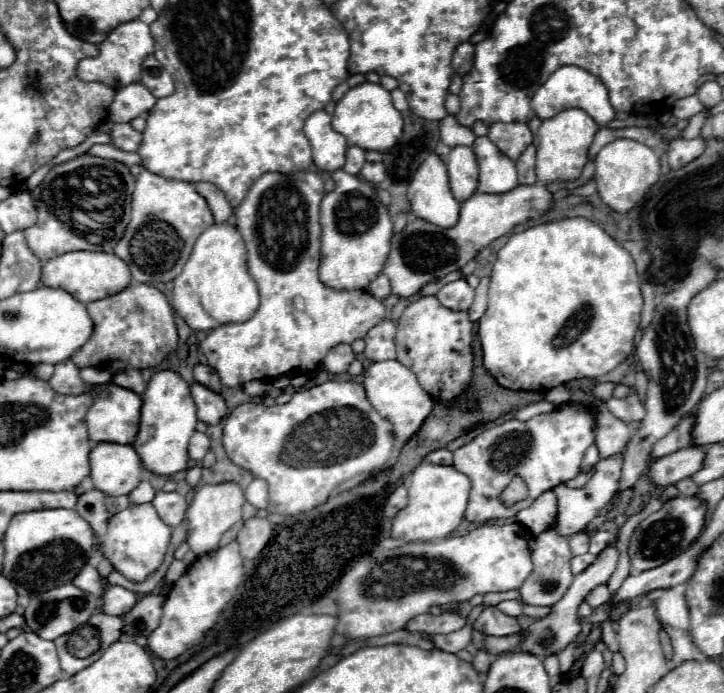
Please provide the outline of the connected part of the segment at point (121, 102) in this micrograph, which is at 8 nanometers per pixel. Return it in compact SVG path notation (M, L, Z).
M134 82L134 84L122 86L116 92L114 102L110 104L110 120L130 122L132 118L150 112L154 104L156 104L156 98L152 96L152 92L148 92L148 88L144 88L144 84Z

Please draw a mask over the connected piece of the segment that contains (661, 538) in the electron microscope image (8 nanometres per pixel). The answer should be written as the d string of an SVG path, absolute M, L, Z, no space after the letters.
M678 494L676 498L670 498L668 502L664 502L664 506L658 512L650 514L644 522L640 522L640 526L630 536L628 554L630 554L632 568L636 568L638 572L656 568L672 560L680 552L684 552L700 536L704 528L704 518L706 518L706 502L698 496Z

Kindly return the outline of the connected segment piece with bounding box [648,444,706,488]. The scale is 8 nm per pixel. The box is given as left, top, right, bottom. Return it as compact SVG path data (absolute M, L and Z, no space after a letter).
M690 444L690 446L674 452L674 454L658 458L650 466L648 476L656 486L662 486L662 488L676 484L678 480L696 474L704 466L704 456L706 456L704 446Z

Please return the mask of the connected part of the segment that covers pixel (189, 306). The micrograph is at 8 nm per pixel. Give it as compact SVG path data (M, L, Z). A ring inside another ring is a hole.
M230 222L212 224L198 236L194 250L192 250L188 262L184 264L182 274L174 278L174 290L172 290L172 306L174 306L176 314L182 316L192 330L210 330L222 322L244 322L254 316L260 300L258 300L256 282L248 274L246 258L248 258L246 244L244 244L238 228Z

